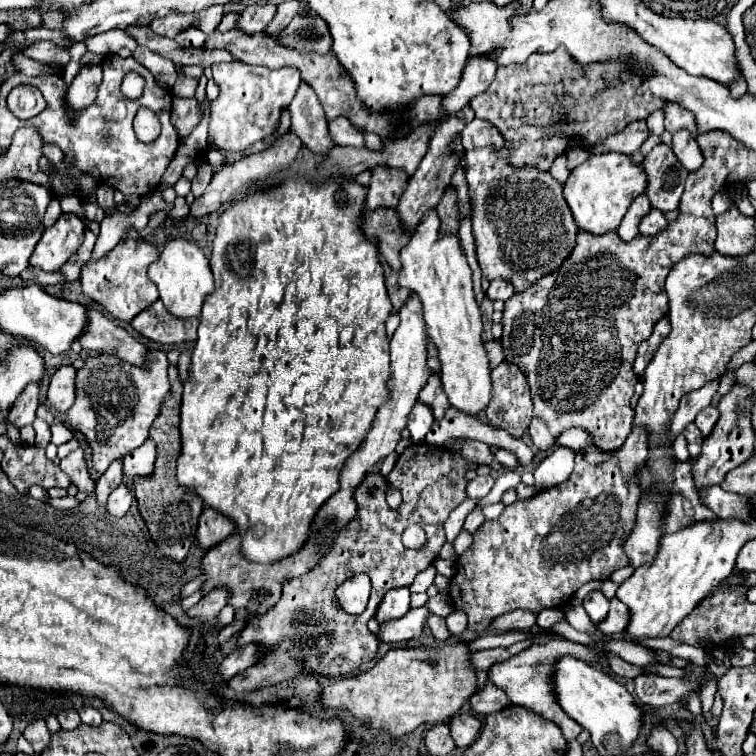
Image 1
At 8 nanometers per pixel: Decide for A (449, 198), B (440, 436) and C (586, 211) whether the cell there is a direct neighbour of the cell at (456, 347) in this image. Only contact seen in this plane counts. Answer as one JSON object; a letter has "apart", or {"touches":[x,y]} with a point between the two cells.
{"A":{"touches":[440,226]},"B":{"touches":[462,411]},"C":"apart"}

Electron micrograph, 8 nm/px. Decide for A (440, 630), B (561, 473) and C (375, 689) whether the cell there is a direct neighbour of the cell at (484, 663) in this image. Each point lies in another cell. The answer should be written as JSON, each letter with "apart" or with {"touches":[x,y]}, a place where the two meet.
{"A":"apart","B":"apart","C":{"touches":[472,663]}}

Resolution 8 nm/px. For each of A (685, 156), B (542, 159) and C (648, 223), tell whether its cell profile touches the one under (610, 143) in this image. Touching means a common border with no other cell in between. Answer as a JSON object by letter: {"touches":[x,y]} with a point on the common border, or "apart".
{"A":"apart","B":{"touches":[617,132]},"C":"apart"}

